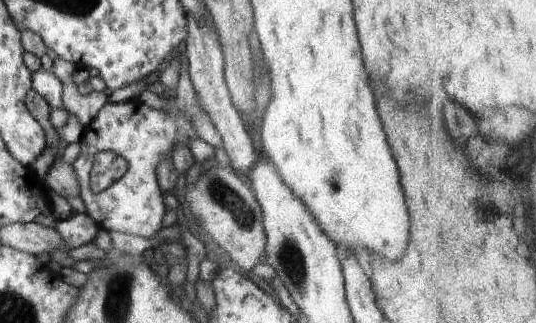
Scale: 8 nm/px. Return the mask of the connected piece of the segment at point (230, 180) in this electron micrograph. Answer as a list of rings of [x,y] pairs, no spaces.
[[[215,157],[204,161],[197,181],[187,186],[185,199],[192,215],[199,219],[201,229],[214,239],[223,251],[229,253],[238,267],[253,271],[257,264],[263,263],[267,241],[261,207],[249,182],[239,177],[230,166],[221,167]]]

